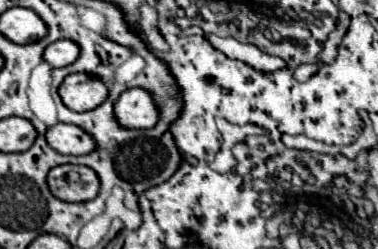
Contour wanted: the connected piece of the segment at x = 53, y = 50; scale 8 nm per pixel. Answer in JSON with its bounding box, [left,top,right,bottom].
[44,40,80,68]

